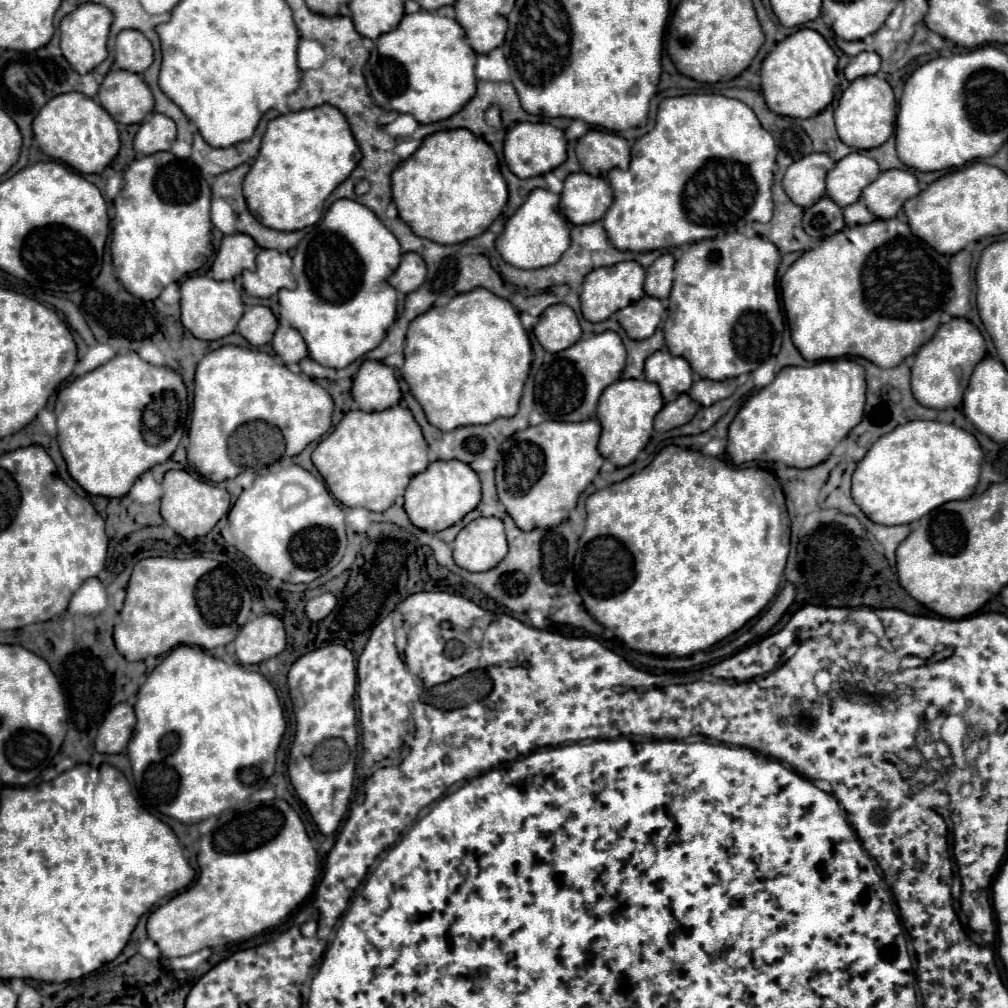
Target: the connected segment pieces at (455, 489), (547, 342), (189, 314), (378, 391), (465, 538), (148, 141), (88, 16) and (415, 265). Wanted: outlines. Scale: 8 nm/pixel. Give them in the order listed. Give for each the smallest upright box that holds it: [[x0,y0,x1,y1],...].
[[404,460,480,532],[534,304,582,352],[180,276,244,340],[356,360,400,412],[454,518,508,572],[134,112,176,156],[60,2,112,74],[388,252,426,294]]

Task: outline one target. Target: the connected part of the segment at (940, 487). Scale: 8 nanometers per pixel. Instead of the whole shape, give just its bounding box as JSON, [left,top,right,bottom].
[852,420,982,526]

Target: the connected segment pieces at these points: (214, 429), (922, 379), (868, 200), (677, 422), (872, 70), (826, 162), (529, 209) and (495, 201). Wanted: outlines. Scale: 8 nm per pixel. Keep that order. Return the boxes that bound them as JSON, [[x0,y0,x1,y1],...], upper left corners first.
[[188,346,334,482],[912,318,986,408],[862,170,918,218],[654,394,700,432],[844,52,880,80],[782,154,834,208],[496,188,570,270],[392,128,508,244]]

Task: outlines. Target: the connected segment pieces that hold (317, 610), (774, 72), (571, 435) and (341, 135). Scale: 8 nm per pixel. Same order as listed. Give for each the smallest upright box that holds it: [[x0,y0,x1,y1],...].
[[306,594,336,622],[760,28,838,118],[496,419,604,532],[244,104,362,230]]

